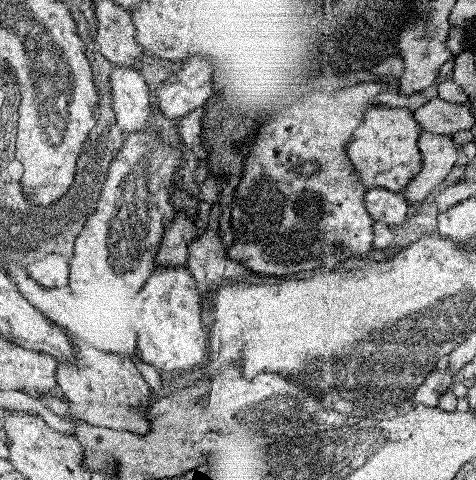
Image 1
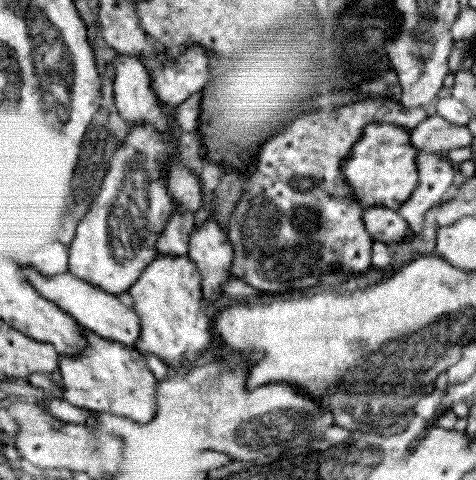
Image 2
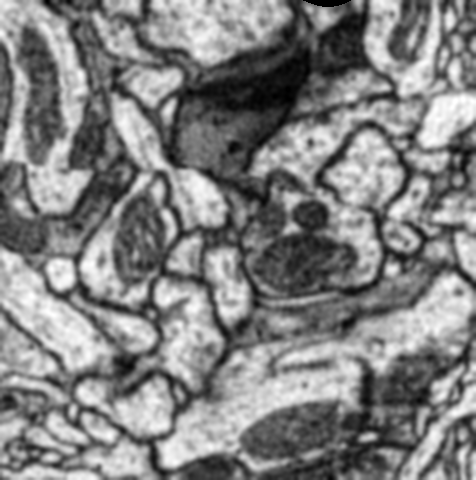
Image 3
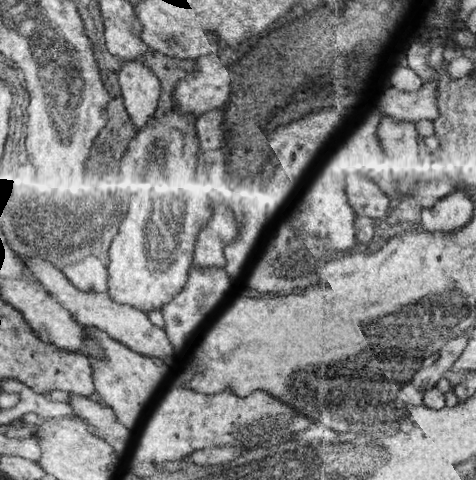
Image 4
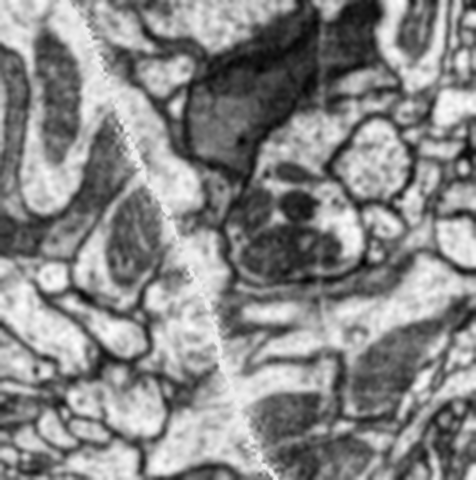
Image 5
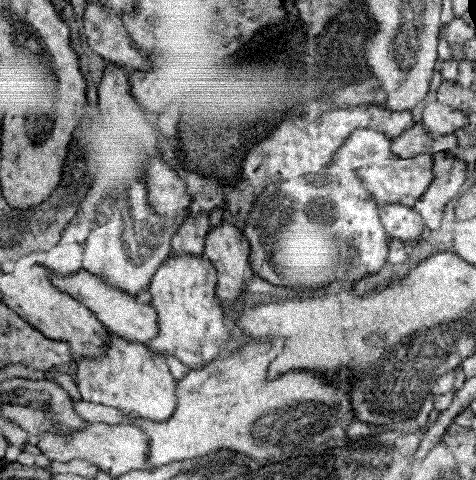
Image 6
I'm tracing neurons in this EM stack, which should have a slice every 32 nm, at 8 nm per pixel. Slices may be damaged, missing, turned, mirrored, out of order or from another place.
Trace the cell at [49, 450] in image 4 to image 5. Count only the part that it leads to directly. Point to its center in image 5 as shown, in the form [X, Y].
[119, 463]

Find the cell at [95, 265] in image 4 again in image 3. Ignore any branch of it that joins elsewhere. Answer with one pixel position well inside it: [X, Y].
[61, 273]

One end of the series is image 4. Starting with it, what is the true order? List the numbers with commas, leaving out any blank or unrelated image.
4, 1, 2, 6, 5, 3

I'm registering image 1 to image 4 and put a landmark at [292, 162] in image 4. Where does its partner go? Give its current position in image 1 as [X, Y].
[285, 142]

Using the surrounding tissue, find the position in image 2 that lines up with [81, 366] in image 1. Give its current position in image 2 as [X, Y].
[82, 350]

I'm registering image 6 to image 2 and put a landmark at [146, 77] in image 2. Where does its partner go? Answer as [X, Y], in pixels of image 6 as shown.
[130, 82]

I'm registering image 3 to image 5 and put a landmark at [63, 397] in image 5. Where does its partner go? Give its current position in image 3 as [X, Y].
[70, 390]

